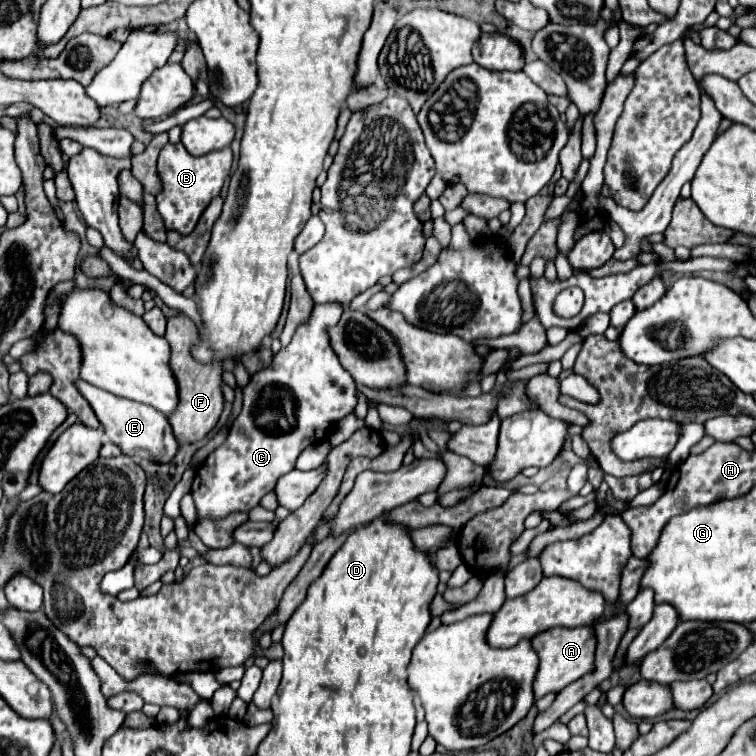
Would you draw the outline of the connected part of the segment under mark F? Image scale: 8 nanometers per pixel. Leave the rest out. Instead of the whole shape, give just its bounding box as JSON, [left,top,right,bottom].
[164,314,224,444]

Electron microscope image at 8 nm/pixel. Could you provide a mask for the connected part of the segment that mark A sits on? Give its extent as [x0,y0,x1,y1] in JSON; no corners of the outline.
[532,626,596,700]

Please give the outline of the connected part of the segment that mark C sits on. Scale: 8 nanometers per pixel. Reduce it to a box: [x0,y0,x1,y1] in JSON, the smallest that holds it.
[190,304,358,518]

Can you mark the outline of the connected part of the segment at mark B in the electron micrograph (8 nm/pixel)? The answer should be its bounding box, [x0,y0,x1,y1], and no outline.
[156,144,232,236]

